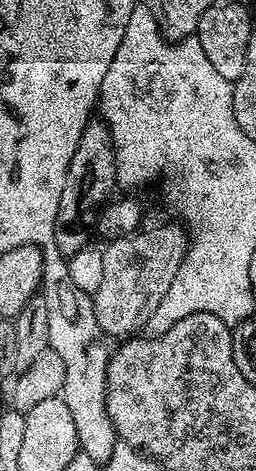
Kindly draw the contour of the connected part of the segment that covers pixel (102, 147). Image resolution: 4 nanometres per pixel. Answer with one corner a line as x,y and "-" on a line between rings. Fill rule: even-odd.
90,119
83,127
83,135
79,139
79,147
75,147
75,155
71,155
71,167
67,167
67,183
63,183
63,196
59,198
55,239
59,251
66,259
73,259
85,245
85,225
81,222
81,213
89,213
93,208
96,210
102,204
100,193
104,191
105,184
108,181
116,182
116,179
115,151
109,129
104,121

